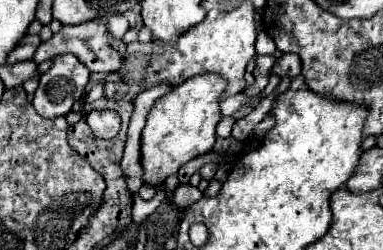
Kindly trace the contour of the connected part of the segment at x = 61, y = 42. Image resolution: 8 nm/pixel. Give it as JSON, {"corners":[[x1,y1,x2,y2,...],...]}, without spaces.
{"corners":[[87,21,83,25,63,25,59,33,55,33,49,41,41,43,33,55,33,63,39,65,51,57,55,57,55,53,75,53,79,57,79,61,83,61,87,65,89,71,103,71,103,73,121,73,123,77,129,79,127,71,125,71,125,61,121,59,121,55,115,51,115,47,111,47,109,37,107,37,107,27,101,21]]}

